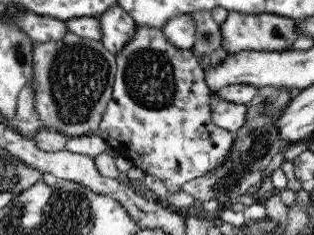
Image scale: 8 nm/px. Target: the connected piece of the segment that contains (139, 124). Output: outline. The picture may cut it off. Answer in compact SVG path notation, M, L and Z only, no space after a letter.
M137 25L131 41L115 55L117 72L112 101L105 109L97 133L105 139L111 151L128 157L146 174L157 177L173 194L182 191L187 181L217 169L229 159L235 138L231 132L217 127L211 120L210 100L213 93L206 85L204 69L197 55L191 50L173 47L163 35L162 29L143 25Z

